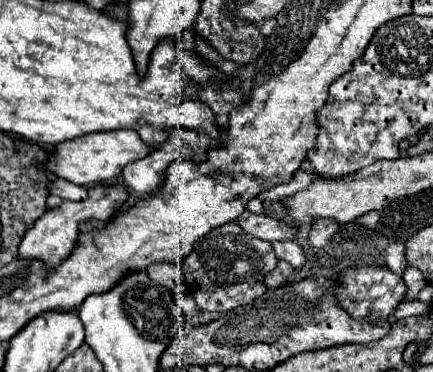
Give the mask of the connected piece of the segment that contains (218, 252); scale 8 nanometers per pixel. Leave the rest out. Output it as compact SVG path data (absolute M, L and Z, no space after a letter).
M237 221L213 229L205 239L197 241L189 257L185 257L185 283L191 287L197 305L203 311L231 311L261 297L267 287L263 277L277 267L279 259L267 241L241 231Z

